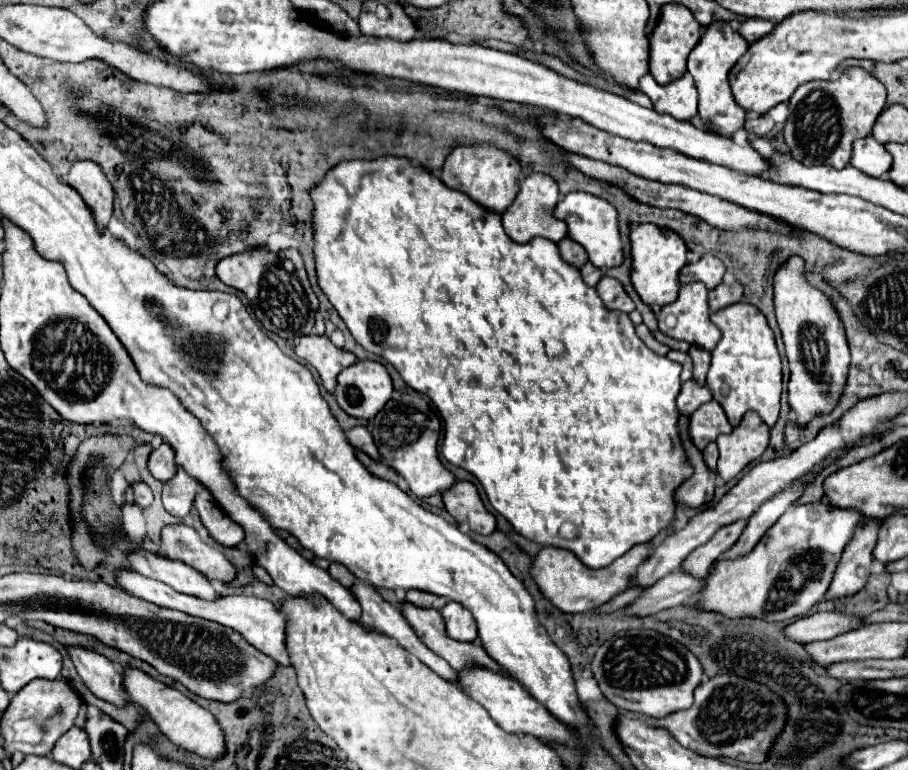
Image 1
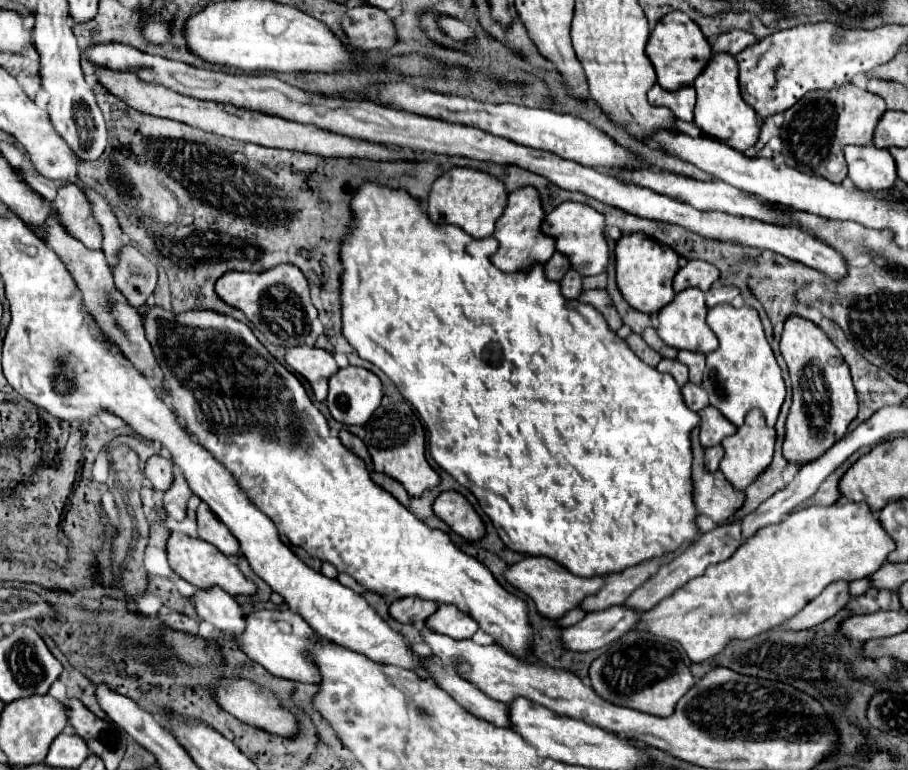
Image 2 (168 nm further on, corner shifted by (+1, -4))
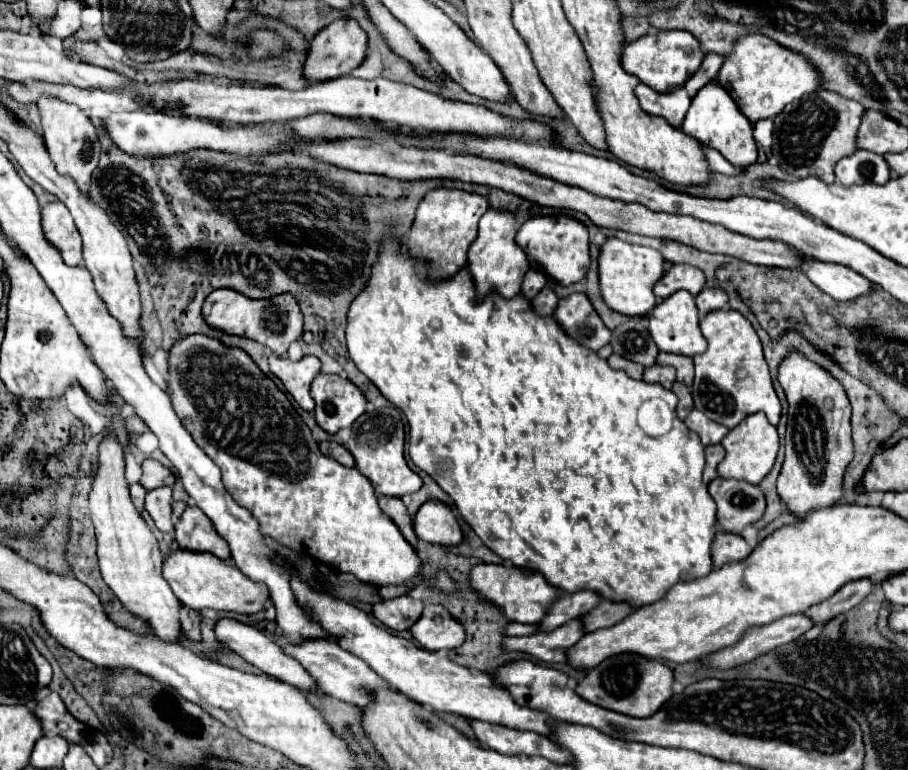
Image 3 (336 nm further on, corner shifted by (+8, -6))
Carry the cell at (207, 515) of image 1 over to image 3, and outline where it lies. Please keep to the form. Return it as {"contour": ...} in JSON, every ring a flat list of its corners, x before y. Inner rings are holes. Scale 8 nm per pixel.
{"contour":[[188,506,180,520,174,524,174,530,174,540,180,548,190,552,210,552,220,560,230,558,226,542,212,530,210,518,206,518,206,514,202,514,200,508]]}

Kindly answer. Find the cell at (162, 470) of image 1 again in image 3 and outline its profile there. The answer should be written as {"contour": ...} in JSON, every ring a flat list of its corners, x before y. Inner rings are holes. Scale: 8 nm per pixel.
{"contour":[[144,460,140,484,146,490,154,490,154,488,160,488,160,486,174,486,174,480,176,480,174,474,166,466,162,466,156,460]]}

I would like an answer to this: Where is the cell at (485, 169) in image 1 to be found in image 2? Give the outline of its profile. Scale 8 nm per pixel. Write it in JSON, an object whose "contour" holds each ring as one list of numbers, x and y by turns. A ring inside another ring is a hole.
{"contour":[[455,166,433,184,429,202,427,202,427,214,431,216,433,222,455,224,455,226,461,226,473,238,487,238,493,234,495,222,505,210,507,196,509,192,505,192,505,184,501,184,501,180,497,180,489,172]]}

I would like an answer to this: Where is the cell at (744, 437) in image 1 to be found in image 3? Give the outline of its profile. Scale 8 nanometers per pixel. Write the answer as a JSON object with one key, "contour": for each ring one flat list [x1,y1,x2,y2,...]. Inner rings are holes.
{"contour":[[756,412,744,418,736,428,732,428,722,440,722,446,726,448,726,458,718,464,718,474,722,478,736,478,736,480,746,480,750,484,758,484,772,470,780,440,776,428,768,422,766,414]]}

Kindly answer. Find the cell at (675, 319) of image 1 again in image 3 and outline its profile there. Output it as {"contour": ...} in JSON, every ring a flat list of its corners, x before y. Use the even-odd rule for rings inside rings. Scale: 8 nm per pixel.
{"contour":[[678,290,678,294,672,294,670,298,662,300,650,314,650,334,656,342,656,346,662,352,674,352,674,354,682,354,682,356,696,356,702,354,708,346,708,342,704,340,700,328,698,328,698,308,694,304,694,298,690,294,686,294,686,290]]}

